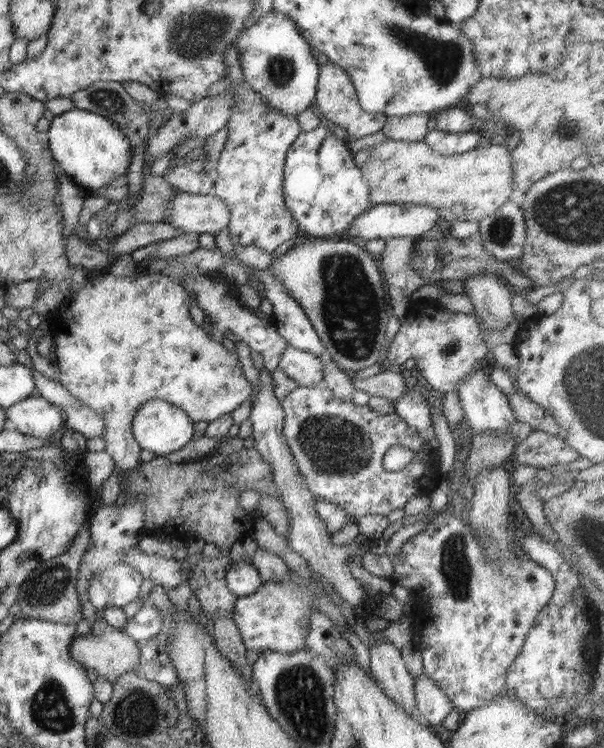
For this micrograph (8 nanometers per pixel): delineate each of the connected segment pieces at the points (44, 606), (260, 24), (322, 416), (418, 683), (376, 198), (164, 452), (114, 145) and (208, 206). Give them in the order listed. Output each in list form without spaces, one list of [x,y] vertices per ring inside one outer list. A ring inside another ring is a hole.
[[[85,520],[79,536],[65,553],[44,561],[30,573],[30,576],[20,585],[17,598],[22,618],[48,620],[48,622],[58,622],[58,624],[78,624],[84,618],[82,617],[82,603],[77,595],[77,582],[81,560],[89,546],[90,538],[88,520]]]
[[[274,10],[266,13],[256,24],[240,32],[235,46],[244,81],[272,108],[290,116],[313,107],[320,65],[289,16]]]
[[[324,385],[298,386],[285,396],[281,405],[285,414],[283,433],[310,492],[337,504],[356,519],[367,514],[388,516],[392,510],[403,509],[413,496],[427,497],[446,477],[445,469],[437,463],[437,454],[432,456],[423,451],[425,442],[420,434],[408,426],[398,412],[378,416],[368,405],[335,397]],[[396,445],[406,447],[415,455],[402,470],[392,472],[384,468],[383,458],[386,451]]]
[[[424,674],[414,680],[414,700],[416,700],[418,710],[416,717],[424,723],[438,727],[455,709],[453,703],[436,685],[436,682]]]
[[[388,139],[378,146],[370,147],[370,156],[362,164],[360,171],[370,185],[370,198],[374,204],[414,204],[436,208],[439,216],[450,224],[457,221],[480,222],[491,216],[510,200],[513,193],[514,173],[512,173],[512,152],[506,144],[494,146],[485,142],[470,152],[458,155],[438,155],[430,146],[422,142],[398,142]]]
[[[152,399],[141,404],[137,411],[132,420],[133,437],[142,449],[153,451],[156,456],[166,457],[170,452],[184,448],[194,436],[194,422],[170,401]]]
[[[74,107],[63,114],[54,115],[48,128],[47,142],[58,167],[89,195],[95,195],[100,188],[112,180],[118,180],[120,176],[129,175],[132,178],[130,164],[134,147],[114,122],[100,114]]]
[[[176,192],[168,209],[170,216],[166,221],[184,233],[209,232],[215,235],[229,225],[230,209],[214,194]]]

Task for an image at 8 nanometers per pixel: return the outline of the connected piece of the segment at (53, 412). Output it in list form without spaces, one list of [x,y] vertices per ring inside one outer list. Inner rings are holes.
[[[36,394],[6,410],[8,418],[16,425],[15,429],[24,436],[58,436],[66,427],[61,408]]]

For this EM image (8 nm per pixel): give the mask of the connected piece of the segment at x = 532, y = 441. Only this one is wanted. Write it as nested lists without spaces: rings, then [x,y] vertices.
[[[533,431],[513,450],[515,464],[533,465],[547,468],[555,465],[567,466],[579,458],[579,454],[570,448],[564,437],[556,437],[539,431]]]

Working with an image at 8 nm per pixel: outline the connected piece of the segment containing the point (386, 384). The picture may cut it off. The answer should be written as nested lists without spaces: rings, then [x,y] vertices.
[[[401,369],[382,370],[369,378],[357,378],[351,373],[351,383],[355,391],[362,390],[371,397],[380,396],[394,401],[402,398],[410,388],[408,378],[404,378]]]

